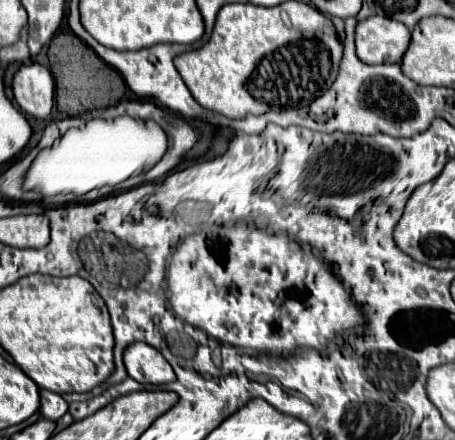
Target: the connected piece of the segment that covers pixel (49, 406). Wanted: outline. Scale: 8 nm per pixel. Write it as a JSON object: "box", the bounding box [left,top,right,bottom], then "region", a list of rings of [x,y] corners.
{"box":[39,390,69,420],"region":[[[41,390],[41,408],[39,408],[39,412],[43,416],[47,416],[49,420],[59,420],[67,412],[67,408],[69,408],[69,404],[59,394]]]}

